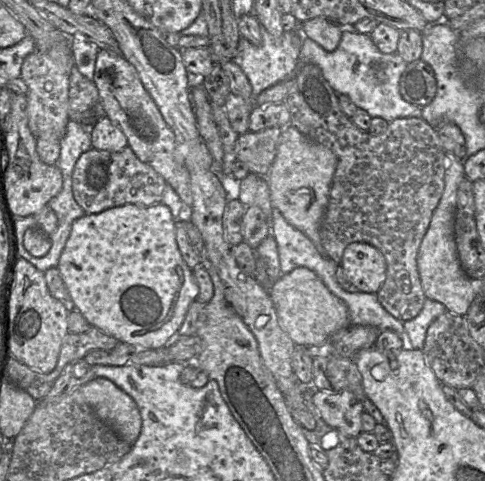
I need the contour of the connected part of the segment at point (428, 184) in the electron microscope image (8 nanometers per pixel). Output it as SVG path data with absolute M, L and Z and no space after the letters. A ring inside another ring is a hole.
M298 57L298 69L295 70L295 74L293 75L293 77L291 79L289 79L289 80L286 80L286 81L289 81L289 92L288 92L288 95L287 95L286 99L285 99L285 104L287 105L287 108L288 108L289 113L290 113L290 124L292 126L294 126L296 129L298 129L302 134L304 134L310 140L312 140L314 142L317 142L319 144L322 144L322 145L326 146L327 148L329 148L336 155L337 160L338 160L336 171L335 171L333 179L332 179L328 207L327 207L327 210L325 212L325 215L324 215L324 218L323 218L323 221L322 221L322 225L321 225L321 229L320 229L321 242L322 242L323 247L324 247L324 249L326 251L326 254L335 263L340 264L341 261L342 261L344 250L351 243L354 243L354 242L364 242L364 243L370 244L373 247L377 248L381 252L381 254L384 256L385 261L386 261L386 279L385 279L383 285L381 286L381 288L379 289L379 291L376 293L377 298L378 298L380 304L383 306L383 308L387 312L389 312L393 317L395 317L396 319L400 320L401 322L405 322L405 321L408 321L408 320L411 320L411 319L415 318L420 313L420 311L422 310L424 302L425 302L425 299L426 299L425 293L424 293L423 288L422 288L419 271L418 271L417 255L418 255L418 251L419 251L419 247L420 247L420 244L422 242L422 239L423 239L423 237L424 237L424 235L425 235L425 233L426 233L426 231L427 231L427 229L429 227L430 221L432 219L433 212L436 209L436 207L437 207L437 205L438 205L438 203L439 203L439 201L441 199L441 196L442 196L443 191L444 191L444 186L445 186L444 174L445 174L445 154L446 154L446 152L444 151L444 149L441 146L441 142L440 142L440 139L439 139L439 137L437 135L436 130L431 125L429 125L423 118L412 117L412 118L398 118L398 119L393 120L392 122L390 122L388 124L387 129L383 133L381 133L379 135L373 136L373 135L370 135L368 132L361 131L351 121L351 119L348 118L345 115L345 113L340 108L340 104L339 104L339 100L338 100L338 95L332 89L332 87L328 83L328 81L325 79L325 77L324 77L324 75L323 75L323 73L322 73L322 71L320 69L320 67L317 66L316 64L313 64L313 63L308 63L308 64L305 64L303 66L299 66L299 57Z

